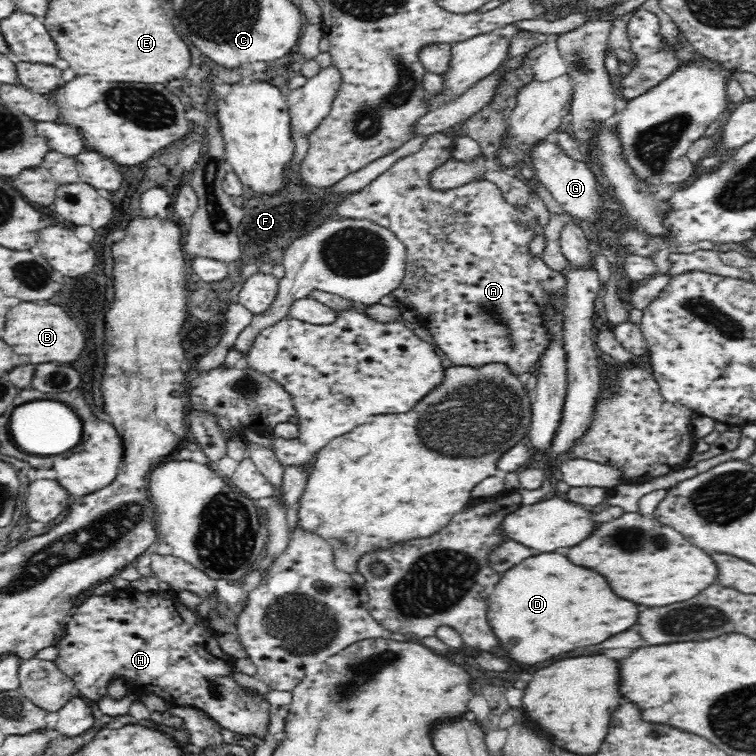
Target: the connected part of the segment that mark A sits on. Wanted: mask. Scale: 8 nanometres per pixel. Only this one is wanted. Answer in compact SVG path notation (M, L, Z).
M440 132L428 135L420 145L419 149L412 151L410 154L401 156L396 159L396 162L386 170L378 179L375 179L369 186L366 186L361 192L354 195L348 195L344 198L335 211L337 216L340 217L354 217L358 219L370 219L379 226L388 228L391 232L398 236L399 240L406 245L406 274L402 278L402 284L398 290L392 292L400 303L403 309L412 309L418 312L419 320L426 326L434 338L434 344L443 357L451 360L454 365L470 365L480 366L486 363L504 363L508 365L508 369L512 369L518 376L526 377L532 371L537 370L538 359L545 352L546 348L550 346L552 340L552 333L546 325L544 314L549 312L549 307L555 302L555 299L560 299L565 286L567 278L564 272L553 270L544 262L542 255L532 253L530 251L530 242L537 236L534 232L534 220L528 219L528 216L521 211L521 209L508 204L502 197L501 191L498 189L494 182L484 181L480 184L464 184L459 188L454 188L446 193L440 191L432 191L430 189L430 172L434 172L434 168L438 168L446 161L452 158L452 147L454 146L455 139L452 136L447 136Z

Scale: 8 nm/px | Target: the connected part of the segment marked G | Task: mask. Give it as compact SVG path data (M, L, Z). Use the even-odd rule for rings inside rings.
M548 139L539 140L529 148L530 160L532 160L532 168L538 176L540 183L554 197L554 200L560 203L560 206L570 216L578 220L600 220L602 214L602 204L598 196L598 188L596 188L596 175L593 170L571 156L568 156L564 149L558 144Z

